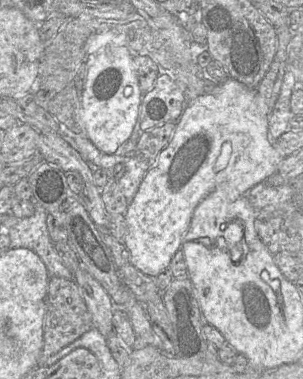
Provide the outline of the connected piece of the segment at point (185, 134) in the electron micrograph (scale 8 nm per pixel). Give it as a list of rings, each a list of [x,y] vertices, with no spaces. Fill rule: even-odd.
[[[230,77],[219,83],[212,92],[202,94],[186,104],[175,123],[170,142],[161,151],[155,164],[145,173],[124,215],[127,233],[123,244],[128,252],[130,263],[137,270],[144,275],[156,277],[169,267],[174,254],[181,248],[194,209],[219,185],[229,185],[242,196],[275,173],[283,158],[274,144],[268,140],[268,123],[268,115],[262,114],[259,110],[257,91],[249,89]],[[226,142],[230,143],[232,152],[227,166],[216,172],[214,165],[220,155],[222,145]]]

